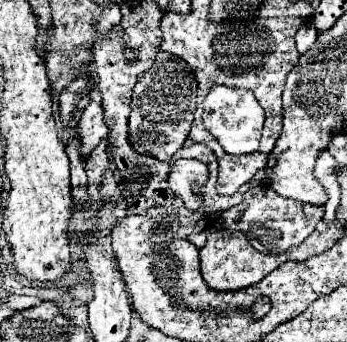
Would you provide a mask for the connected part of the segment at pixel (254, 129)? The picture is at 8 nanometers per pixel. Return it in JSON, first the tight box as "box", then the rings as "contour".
{"box":[203,85,265,155],"contour":[[[217,85],[205,97],[203,109],[205,109],[203,111],[203,125],[205,125],[205,129],[221,143],[221,147],[227,153],[243,155],[243,153],[257,151],[265,113],[263,113],[263,107],[257,103],[257,97],[253,95],[253,91]]]}

